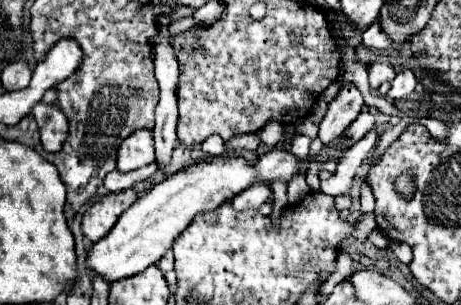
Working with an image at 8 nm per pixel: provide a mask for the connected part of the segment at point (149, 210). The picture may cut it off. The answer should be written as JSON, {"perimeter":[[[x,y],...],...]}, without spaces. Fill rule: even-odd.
{"perimeter":[[[283,148],[259,156],[255,164],[251,164],[243,156],[213,156],[209,160],[197,160],[195,164],[151,186],[143,194],[143,198],[139,196],[135,204],[119,216],[111,232],[95,242],[91,250],[87,250],[85,266],[107,282],[135,276],[137,272],[143,272],[151,262],[159,262],[159,258],[173,246],[175,238],[191,224],[197,214],[219,208],[223,202],[229,202],[255,182],[271,184],[275,180],[281,180],[283,184],[289,184],[297,176],[299,164],[301,160]]]}

